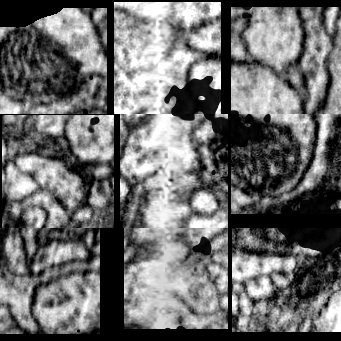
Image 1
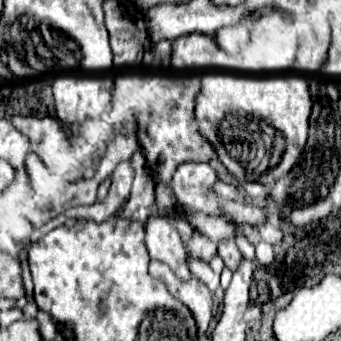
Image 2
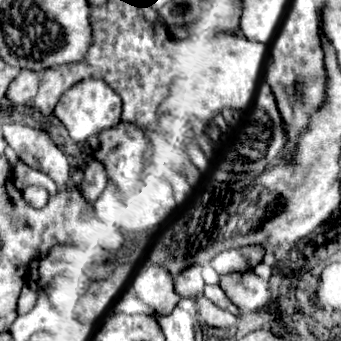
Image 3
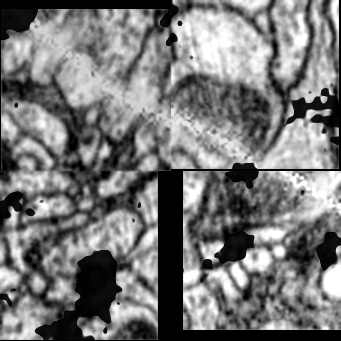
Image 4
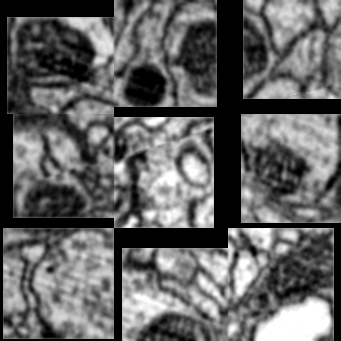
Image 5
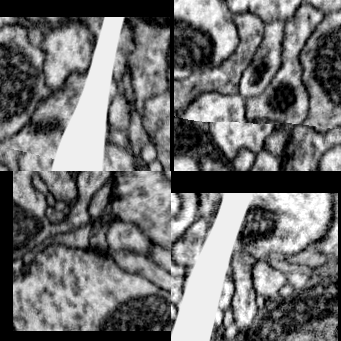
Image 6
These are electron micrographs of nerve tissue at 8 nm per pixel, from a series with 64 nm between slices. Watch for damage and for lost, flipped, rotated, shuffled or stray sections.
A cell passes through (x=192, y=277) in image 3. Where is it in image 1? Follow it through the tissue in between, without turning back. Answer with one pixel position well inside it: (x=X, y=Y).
(x=222, y=275)

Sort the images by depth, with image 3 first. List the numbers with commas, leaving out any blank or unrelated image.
3, 4, 1, 2, 5, 6

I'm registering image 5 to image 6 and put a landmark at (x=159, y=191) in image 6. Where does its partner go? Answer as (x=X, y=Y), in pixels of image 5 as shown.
(x=178, y=188)

